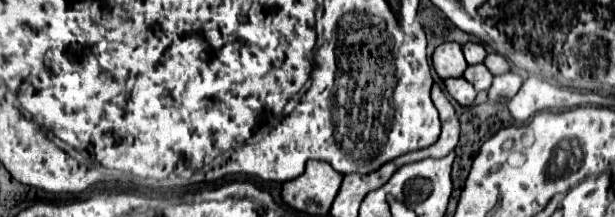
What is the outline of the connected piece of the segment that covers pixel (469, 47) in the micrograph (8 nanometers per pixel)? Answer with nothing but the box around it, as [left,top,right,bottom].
[464,42,488,64]

